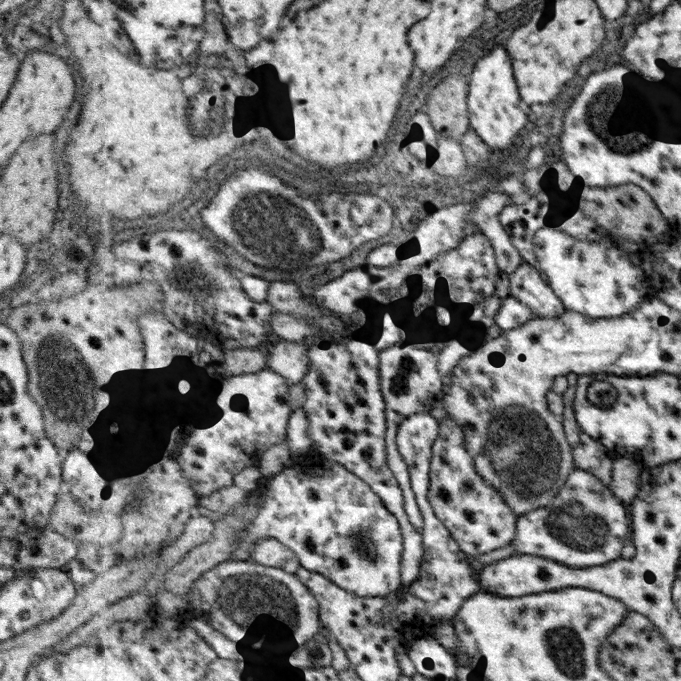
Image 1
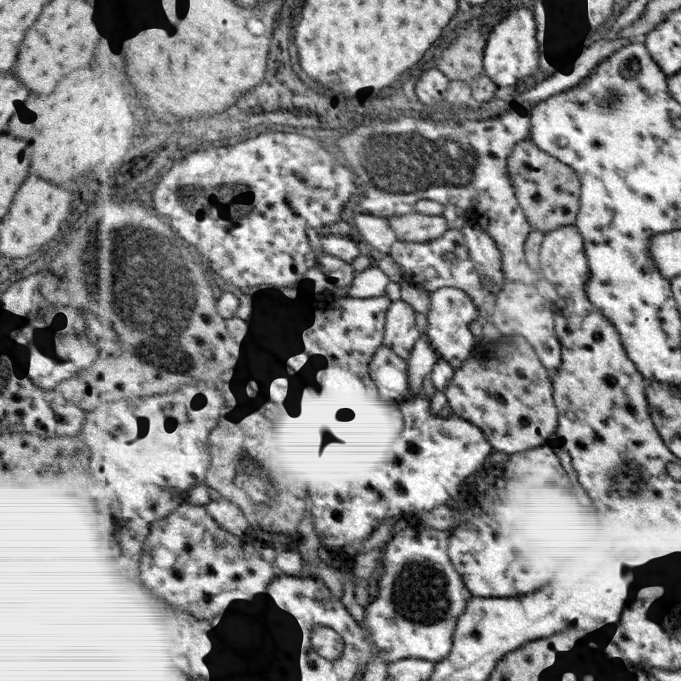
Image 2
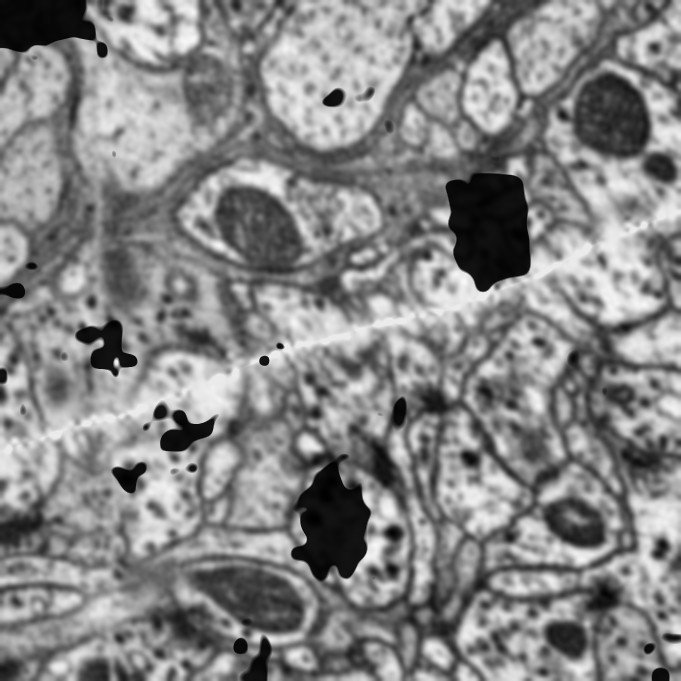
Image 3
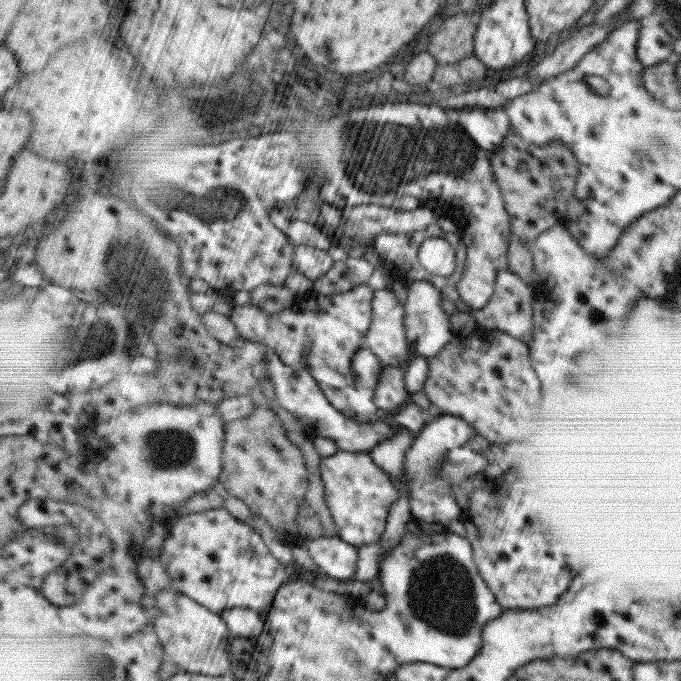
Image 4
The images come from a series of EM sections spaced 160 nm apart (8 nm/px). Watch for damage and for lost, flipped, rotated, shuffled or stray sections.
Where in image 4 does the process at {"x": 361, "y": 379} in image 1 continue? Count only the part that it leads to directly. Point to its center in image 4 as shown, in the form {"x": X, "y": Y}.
{"x": 297, "y": 390}

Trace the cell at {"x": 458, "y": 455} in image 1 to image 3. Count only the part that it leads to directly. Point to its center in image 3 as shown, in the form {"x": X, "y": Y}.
{"x": 473, "y": 487}

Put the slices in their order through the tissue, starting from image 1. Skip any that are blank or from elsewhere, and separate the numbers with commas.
1, 3, 2, 4

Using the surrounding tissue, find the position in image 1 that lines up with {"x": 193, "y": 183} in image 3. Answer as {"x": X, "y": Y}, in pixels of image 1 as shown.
{"x": 201, "y": 180}

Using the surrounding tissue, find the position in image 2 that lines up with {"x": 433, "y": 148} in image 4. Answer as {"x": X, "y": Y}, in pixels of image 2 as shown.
{"x": 448, "y": 155}

